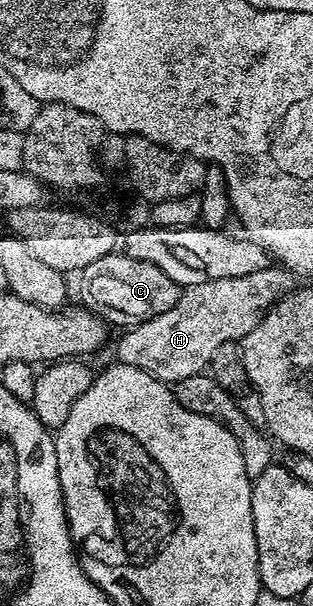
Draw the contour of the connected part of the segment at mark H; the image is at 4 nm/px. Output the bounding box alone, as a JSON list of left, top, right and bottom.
[114,264,296,384]

